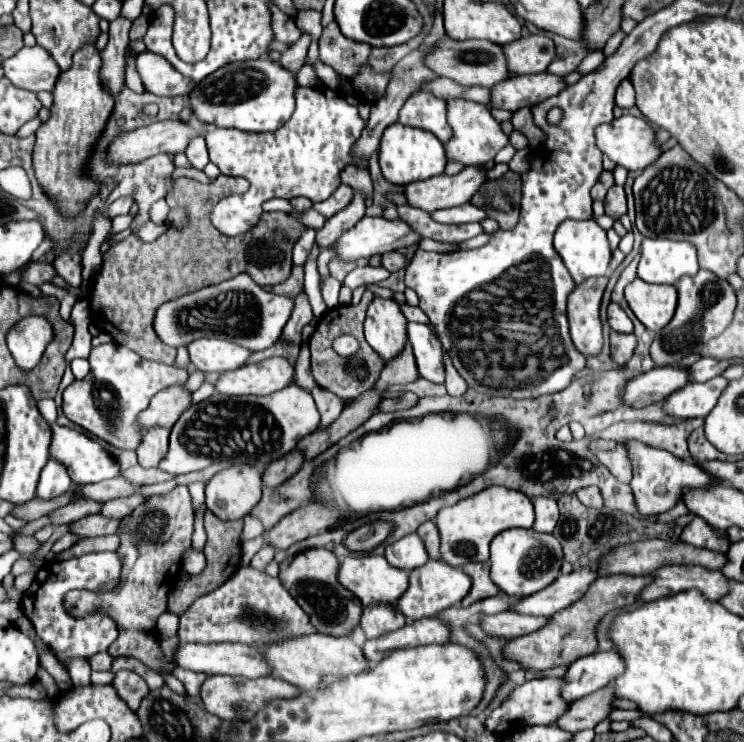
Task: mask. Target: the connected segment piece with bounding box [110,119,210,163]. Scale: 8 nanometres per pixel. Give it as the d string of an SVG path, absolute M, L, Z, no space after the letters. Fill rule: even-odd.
M166 119L130 133L122 133L110 145L110 157L114 163L138 163L156 153L184 153L188 143L198 135L206 135L208 129L210 125L206 123L194 127L180 119Z

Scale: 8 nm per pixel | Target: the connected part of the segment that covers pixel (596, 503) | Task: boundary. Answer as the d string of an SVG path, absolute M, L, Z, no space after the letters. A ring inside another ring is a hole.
M586 487L586 489L580 489L580 491L576 493L576 497L578 497L584 505L588 505L588 507L602 507L602 505L604 505L598 487Z

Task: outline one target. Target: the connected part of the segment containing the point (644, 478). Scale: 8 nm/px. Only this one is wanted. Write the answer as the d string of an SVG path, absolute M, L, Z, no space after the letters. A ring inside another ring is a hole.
M636 441L626 443L626 447L632 459L632 467L634 467L634 477L632 477L630 487L634 491L636 507L640 515L650 517L650 515L660 515L664 511L670 511L672 507L676 507L678 501L682 501L684 489L704 489L714 483L714 477L706 473L700 465L672 457L668 451L654 449Z

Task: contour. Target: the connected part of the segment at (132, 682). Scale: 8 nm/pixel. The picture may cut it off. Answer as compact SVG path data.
M120 671L120 673L116 673L116 679L114 679L112 685L116 687L118 695L128 703L128 707L132 711L136 711L140 707L140 701L150 691L146 681L140 675L136 675L134 671Z

